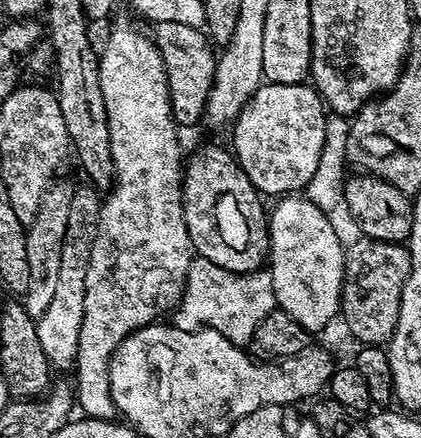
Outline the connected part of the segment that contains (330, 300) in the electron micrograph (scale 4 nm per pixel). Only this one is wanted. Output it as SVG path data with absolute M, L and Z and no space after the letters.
M285 195L268 214L269 222L269 252L268 271L271 283L274 284L274 299L276 308L281 309L295 323L304 329L316 331L325 329L333 321L333 316L341 313L341 289L345 286L345 255L346 246L341 246L341 237L332 225L330 214L325 213L305 195Z

